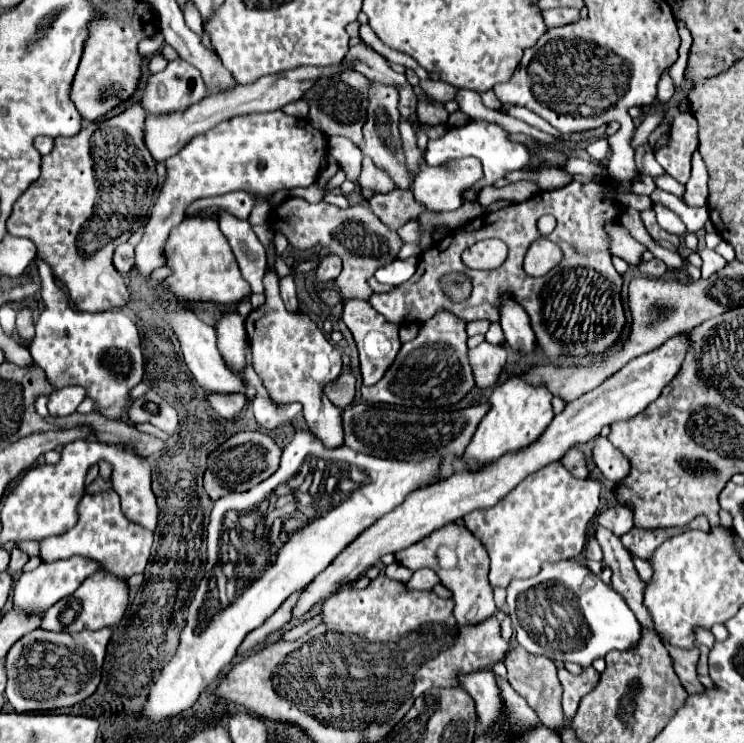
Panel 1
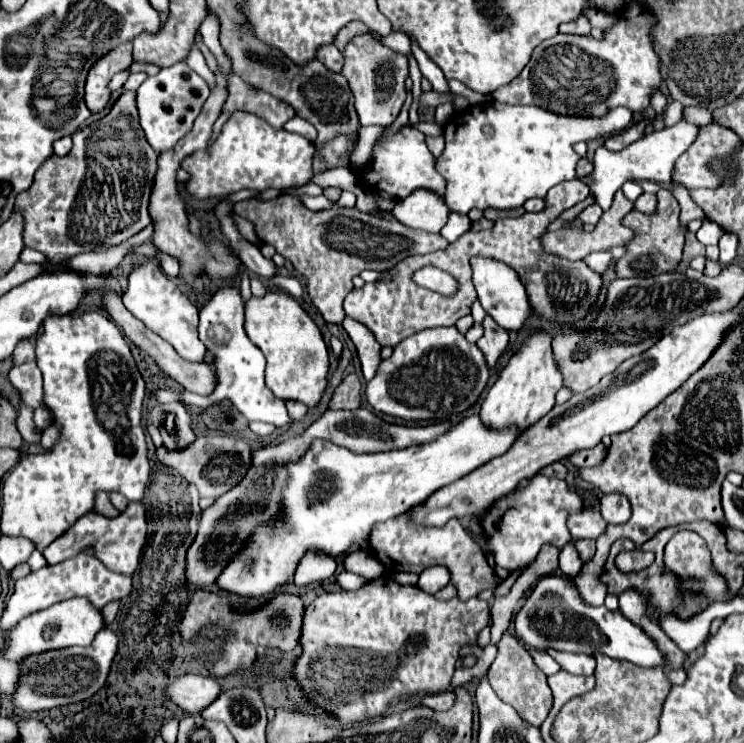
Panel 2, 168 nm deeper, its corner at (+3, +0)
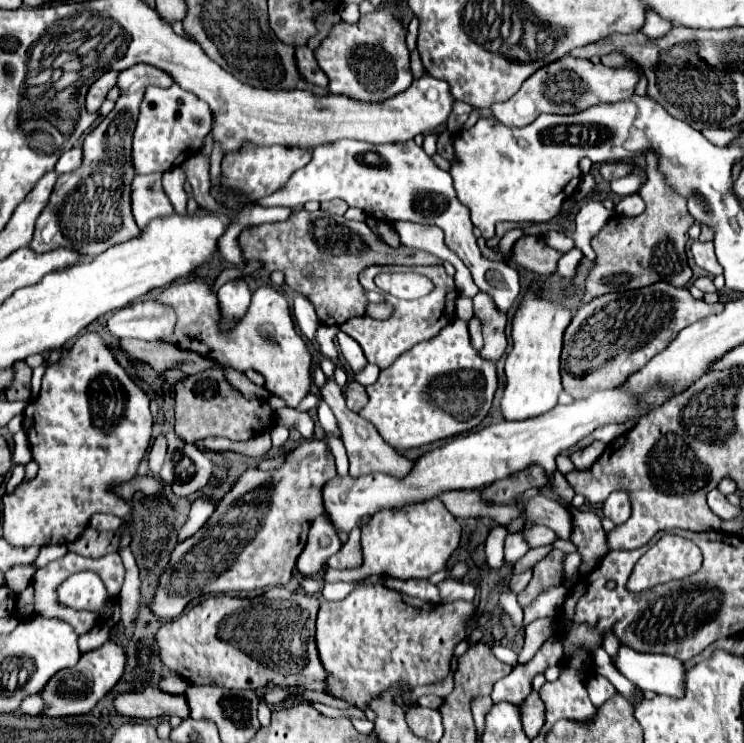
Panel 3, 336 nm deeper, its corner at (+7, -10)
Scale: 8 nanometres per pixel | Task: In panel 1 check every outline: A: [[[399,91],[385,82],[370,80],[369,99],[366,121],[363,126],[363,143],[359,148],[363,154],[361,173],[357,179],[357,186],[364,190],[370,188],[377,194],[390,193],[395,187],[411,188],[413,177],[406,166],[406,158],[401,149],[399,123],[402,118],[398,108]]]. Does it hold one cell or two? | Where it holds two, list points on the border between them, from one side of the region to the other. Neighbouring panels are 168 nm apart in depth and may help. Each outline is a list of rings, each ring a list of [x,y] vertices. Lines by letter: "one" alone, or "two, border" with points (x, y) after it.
A: two, border (363, 156), (368, 156), (380, 166), (396, 186)

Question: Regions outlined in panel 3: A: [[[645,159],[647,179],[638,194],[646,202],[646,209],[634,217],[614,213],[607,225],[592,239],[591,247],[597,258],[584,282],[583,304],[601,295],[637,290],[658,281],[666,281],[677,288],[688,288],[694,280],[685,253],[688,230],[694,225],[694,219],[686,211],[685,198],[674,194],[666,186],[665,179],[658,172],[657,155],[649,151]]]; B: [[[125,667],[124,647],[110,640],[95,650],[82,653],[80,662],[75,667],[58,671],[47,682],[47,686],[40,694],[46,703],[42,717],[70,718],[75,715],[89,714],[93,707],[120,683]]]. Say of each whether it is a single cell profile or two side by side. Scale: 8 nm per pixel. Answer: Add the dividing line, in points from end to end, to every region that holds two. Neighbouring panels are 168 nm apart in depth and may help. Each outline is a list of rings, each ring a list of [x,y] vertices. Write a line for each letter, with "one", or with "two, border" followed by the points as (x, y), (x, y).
A: one
B: one

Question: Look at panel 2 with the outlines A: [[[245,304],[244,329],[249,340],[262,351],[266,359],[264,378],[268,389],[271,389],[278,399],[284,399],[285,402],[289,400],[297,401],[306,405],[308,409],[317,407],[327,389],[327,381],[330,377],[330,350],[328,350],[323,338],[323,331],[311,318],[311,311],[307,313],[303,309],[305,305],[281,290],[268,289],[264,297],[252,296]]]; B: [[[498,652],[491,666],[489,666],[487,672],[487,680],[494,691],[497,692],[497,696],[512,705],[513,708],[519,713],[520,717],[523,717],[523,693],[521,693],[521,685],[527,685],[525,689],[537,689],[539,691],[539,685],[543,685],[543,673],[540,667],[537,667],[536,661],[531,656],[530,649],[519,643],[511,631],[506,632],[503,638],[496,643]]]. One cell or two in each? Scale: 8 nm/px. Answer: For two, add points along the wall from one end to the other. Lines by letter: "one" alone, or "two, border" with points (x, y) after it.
A: one
B: one

